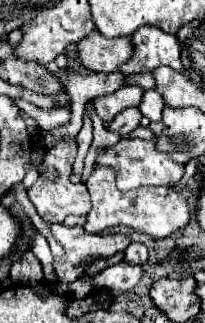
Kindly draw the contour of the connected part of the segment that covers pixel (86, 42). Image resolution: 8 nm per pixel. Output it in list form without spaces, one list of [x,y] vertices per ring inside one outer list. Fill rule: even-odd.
[[[92,31],[76,45],[76,51],[78,59],[86,69],[96,73],[112,73],[118,71],[118,67],[130,59],[132,43],[128,37],[108,39],[98,31]]]

